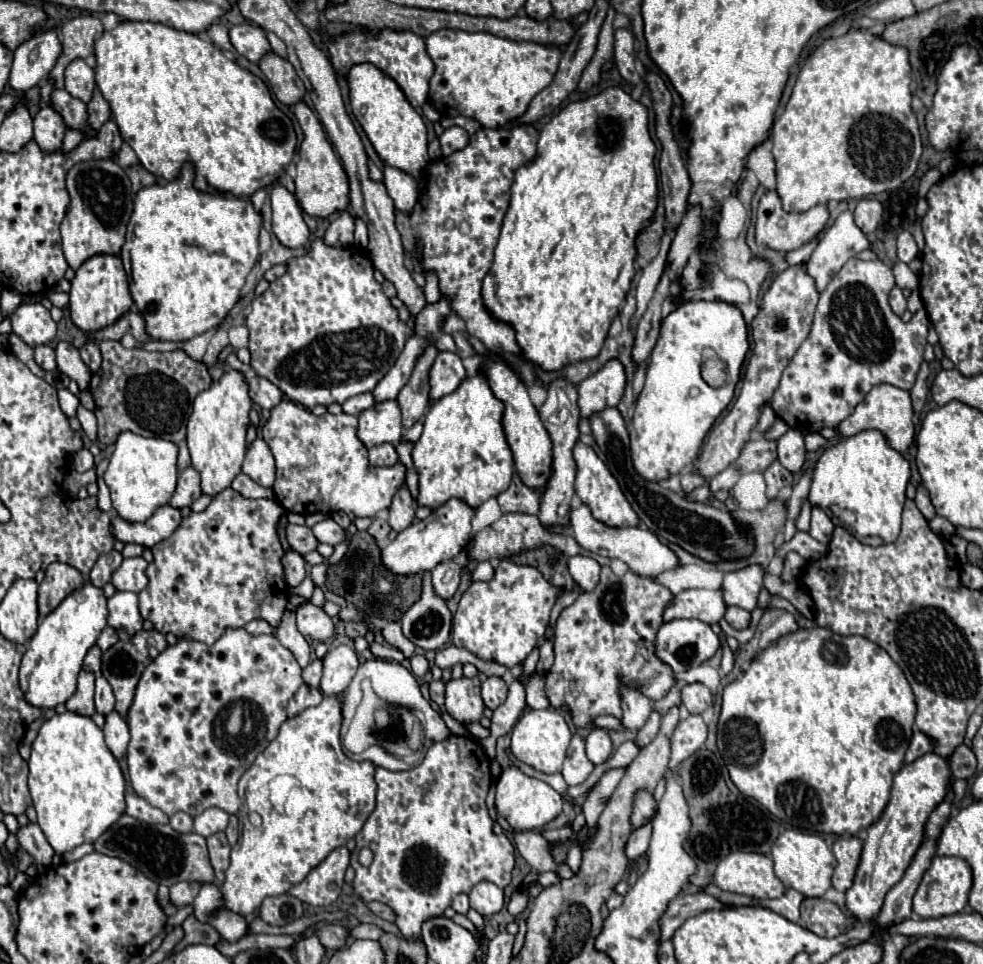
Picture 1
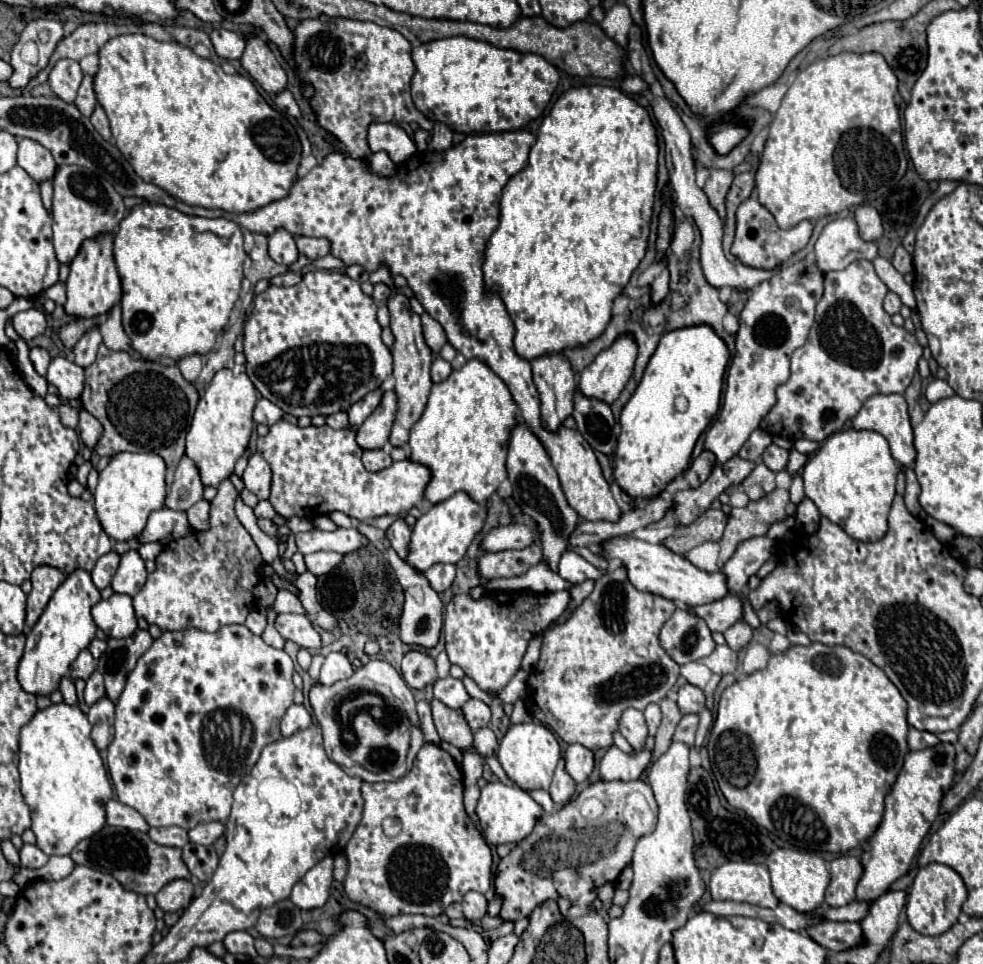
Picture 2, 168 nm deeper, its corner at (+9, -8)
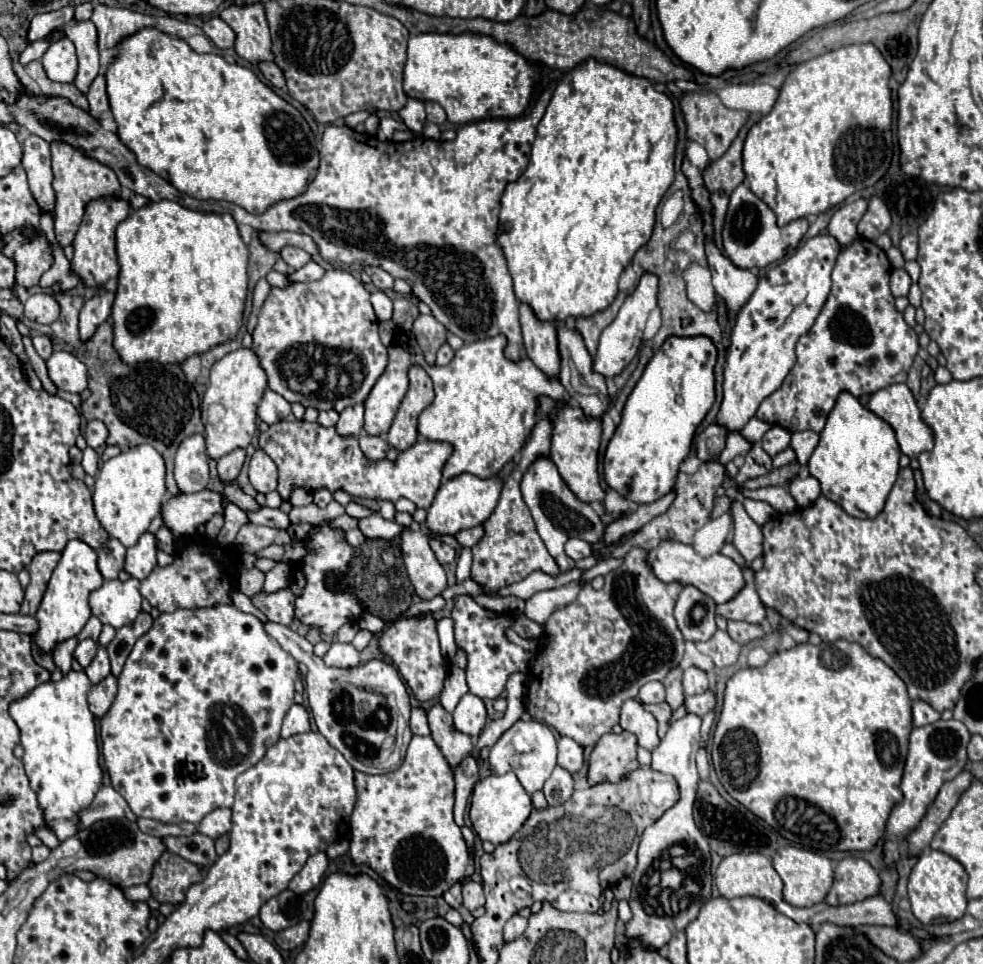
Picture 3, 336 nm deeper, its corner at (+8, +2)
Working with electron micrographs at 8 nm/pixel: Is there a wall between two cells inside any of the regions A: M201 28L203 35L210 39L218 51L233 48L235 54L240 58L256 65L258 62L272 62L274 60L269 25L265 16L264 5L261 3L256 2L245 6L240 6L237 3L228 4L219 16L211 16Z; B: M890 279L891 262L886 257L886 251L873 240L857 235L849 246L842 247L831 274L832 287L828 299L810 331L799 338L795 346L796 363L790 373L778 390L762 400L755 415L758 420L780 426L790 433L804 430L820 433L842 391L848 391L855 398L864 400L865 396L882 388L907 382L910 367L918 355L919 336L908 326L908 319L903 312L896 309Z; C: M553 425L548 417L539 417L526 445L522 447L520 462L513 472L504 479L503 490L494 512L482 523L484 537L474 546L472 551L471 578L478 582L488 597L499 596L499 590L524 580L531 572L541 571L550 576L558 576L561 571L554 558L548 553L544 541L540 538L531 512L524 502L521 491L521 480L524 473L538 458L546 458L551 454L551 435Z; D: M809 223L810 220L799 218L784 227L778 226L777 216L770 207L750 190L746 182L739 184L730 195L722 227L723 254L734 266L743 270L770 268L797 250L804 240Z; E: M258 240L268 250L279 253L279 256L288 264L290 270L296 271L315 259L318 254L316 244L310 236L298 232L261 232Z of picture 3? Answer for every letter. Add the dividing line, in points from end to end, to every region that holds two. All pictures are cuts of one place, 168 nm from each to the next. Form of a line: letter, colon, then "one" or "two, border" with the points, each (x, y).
A: two, border (218, 17), (233, 31), (235, 35), (233, 47)
B: one
C: one
D: one
E: two, border (279, 253), (287, 245), (293, 245), (301, 247), (313, 255)

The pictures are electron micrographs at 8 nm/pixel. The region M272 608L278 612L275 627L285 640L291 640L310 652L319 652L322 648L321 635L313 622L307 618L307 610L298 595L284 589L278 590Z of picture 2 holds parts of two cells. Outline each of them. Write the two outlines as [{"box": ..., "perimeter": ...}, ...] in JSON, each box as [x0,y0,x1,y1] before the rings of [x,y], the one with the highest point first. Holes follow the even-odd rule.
[{"box":[272,589,307,614],"perimeter":[[[284,589],[277,591],[276,600],[272,608],[278,613],[307,614],[307,610],[305,610],[304,604],[299,600],[298,595],[294,595]]]},{"box":[275,613,322,652],"perimeter":[[[278,613],[275,627],[285,640],[295,642],[300,648],[310,652],[319,652],[322,648],[321,635],[306,615]]]}]

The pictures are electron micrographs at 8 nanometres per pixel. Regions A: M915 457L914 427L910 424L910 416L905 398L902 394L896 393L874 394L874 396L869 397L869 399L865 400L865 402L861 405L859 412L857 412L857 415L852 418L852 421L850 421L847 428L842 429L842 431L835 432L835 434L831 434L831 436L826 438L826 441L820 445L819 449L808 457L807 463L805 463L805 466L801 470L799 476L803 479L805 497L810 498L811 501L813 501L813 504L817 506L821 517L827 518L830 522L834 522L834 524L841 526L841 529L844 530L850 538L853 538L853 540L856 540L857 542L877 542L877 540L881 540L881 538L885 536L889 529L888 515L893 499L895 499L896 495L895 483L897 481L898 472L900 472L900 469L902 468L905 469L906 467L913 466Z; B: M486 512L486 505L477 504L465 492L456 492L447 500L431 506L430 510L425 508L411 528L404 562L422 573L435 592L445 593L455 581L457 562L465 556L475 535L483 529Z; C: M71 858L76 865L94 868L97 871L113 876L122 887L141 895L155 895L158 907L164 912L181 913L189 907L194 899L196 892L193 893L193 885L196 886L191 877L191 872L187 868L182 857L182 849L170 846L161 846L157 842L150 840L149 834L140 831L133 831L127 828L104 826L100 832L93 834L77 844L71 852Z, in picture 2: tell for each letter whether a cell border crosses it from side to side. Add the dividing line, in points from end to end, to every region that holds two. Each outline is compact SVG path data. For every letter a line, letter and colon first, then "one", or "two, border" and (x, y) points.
A: two, border (849, 427), (878, 432), (888, 444), (891, 456), (901, 468)
B: two, border (455, 565), (452, 563), (434, 563), (422, 573)
C: two, border (191, 880), (184, 878), (170, 880), (155, 895)

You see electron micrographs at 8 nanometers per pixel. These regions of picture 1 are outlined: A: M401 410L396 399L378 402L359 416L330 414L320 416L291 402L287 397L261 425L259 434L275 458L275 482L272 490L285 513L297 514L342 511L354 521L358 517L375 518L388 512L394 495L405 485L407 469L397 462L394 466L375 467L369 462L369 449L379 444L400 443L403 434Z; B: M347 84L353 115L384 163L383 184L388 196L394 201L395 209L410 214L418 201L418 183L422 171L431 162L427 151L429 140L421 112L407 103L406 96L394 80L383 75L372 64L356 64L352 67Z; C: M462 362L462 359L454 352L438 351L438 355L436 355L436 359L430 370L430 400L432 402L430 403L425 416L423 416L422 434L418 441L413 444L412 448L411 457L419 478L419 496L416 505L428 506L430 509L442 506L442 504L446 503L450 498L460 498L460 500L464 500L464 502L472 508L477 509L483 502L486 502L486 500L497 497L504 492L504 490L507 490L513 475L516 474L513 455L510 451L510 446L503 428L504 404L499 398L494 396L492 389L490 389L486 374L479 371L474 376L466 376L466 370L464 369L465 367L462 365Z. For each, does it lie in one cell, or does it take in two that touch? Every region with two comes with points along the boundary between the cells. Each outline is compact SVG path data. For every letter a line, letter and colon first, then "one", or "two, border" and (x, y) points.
A: two, border (358, 416), (357, 437), (368, 449)
B: two, border (384, 163), (403, 169), (418, 179)
C: two, border (466, 376), (450, 393), (446, 393), (432, 402)

